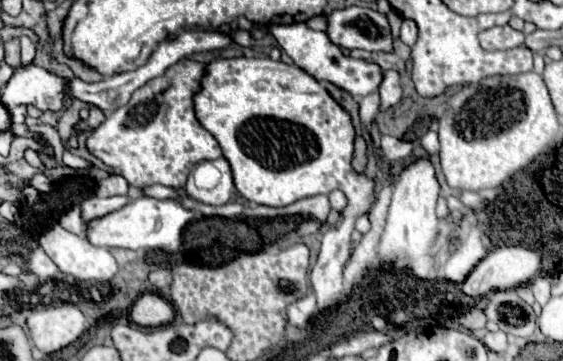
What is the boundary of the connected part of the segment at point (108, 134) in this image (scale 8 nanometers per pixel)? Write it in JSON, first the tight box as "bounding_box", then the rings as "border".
{"bounding_box":[87,58,221,188],"border":[[[189,58],[173,64],[163,76],[149,80],[133,92],[131,100],[117,108],[107,120],[95,128],[87,140],[87,148],[107,166],[119,170],[129,184],[141,188],[147,184],[185,186],[191,168],[201,160],[221,156],[219,142],[201,126],[195,116],[193,96],[201,90],[205,64]]]}

